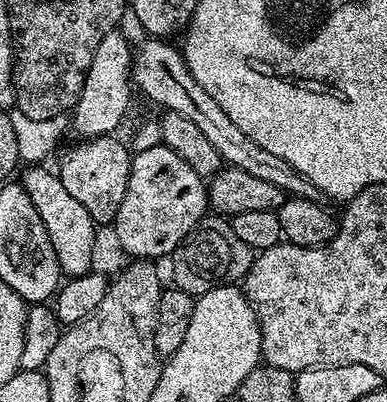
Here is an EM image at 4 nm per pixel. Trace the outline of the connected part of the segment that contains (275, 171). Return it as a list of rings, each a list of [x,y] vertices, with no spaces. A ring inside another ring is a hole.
[[[147,38],[133,49],[133,87],[137,91],[139,88],[152,103],[159,104],[159,109],[184,114],[188,122],[193,122],[208,137],[209,144],[229,167],[239,168],[253,174],[255,178],[261,178],[263,182],[279,188],[287,197],[299,196],[321,201],[323,199],[321,190],[312,182],[308,182],[304,174],[288,166],[284,158],[264,150],[264,146],[256,146],[256,142],[252,142],[252,138],[248,138],[248,134],[244,134],[244,130],[240,130],[240,126],[236,126],[236,122],[232,122],[232,118],[228,118],[228,114],[224,114],[224,110],[216,106],[216,98],[212,98],[212,94],[208,94],[208,90],[204,90],[204,86],[200,86],[196,78],[192,78],[181,51],[170,44],[173,43],[162,38]]]

